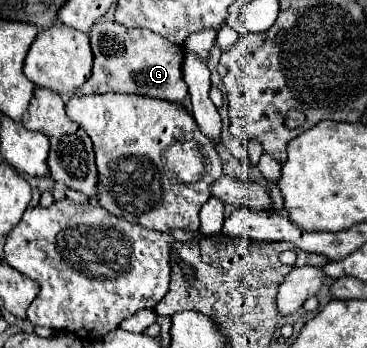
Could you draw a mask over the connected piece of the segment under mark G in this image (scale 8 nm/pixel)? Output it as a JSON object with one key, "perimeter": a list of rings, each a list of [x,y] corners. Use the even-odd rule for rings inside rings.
{"perimeter":[[[95,22],[89,32],[89,38],[95,56],[93,74],[79,88],[79,94],[125,92],[161,98],[169,102],[185,100],[187,84],[181,72],[185,52],[179,44],[157,36],[147,28],[125,28],[117,22]]]}

